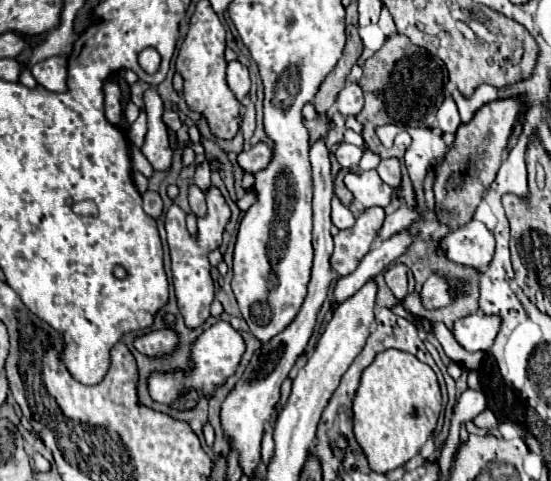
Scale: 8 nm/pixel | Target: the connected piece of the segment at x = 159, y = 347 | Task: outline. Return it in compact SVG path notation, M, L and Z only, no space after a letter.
M165 327L158 331L137 337L134 340L134 347L147 355L147 357L165 357L165 355L173 355L177 349L179 337L173 328Z

